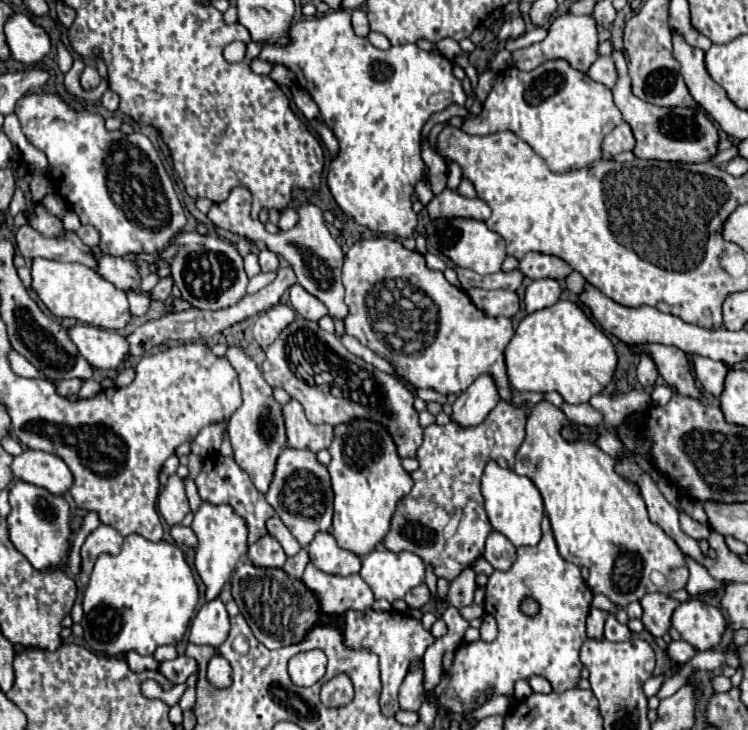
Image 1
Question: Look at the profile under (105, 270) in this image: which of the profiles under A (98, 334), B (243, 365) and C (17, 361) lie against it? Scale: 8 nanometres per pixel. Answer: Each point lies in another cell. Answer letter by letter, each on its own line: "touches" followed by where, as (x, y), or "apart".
A: apart
B: apart
C: apart

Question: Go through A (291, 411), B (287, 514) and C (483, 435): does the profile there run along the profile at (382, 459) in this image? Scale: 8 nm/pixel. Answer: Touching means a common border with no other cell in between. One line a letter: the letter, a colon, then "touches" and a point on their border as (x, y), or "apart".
A: touches (332, 438)
B: touches (333, 496)
C: touches (396, 506)

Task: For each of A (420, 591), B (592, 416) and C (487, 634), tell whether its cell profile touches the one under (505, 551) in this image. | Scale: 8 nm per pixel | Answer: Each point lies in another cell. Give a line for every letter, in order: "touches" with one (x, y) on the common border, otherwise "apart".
A: apart
B: apart
C: apart

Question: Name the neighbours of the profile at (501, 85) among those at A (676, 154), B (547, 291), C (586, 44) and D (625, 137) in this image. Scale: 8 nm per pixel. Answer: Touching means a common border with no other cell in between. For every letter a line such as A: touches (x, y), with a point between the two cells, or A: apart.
A: touches (616, 105)
B: apart
C: touches (549, 61)
D: touches (606, 136)

